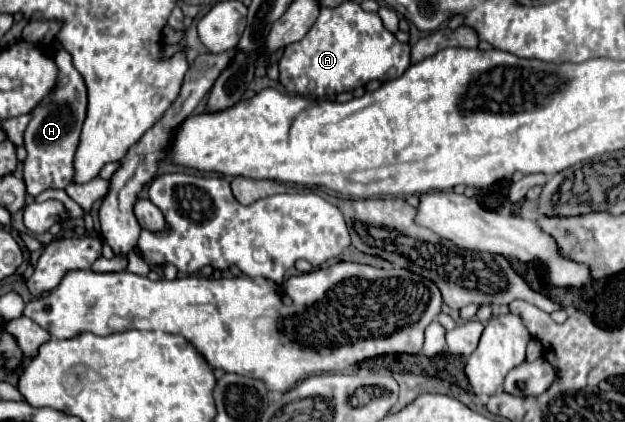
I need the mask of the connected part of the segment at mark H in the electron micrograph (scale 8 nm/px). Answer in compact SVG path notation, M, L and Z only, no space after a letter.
M58 49L54 63L58 65L58 85L54 85L48 97L44 97L32 109L32 119L24 131L24 183L28 193L34 197L50 187L64 189L74 179L74 153L78 147L82 123L86 119L86 85L82 75L72 65L70 53L66 49Z

